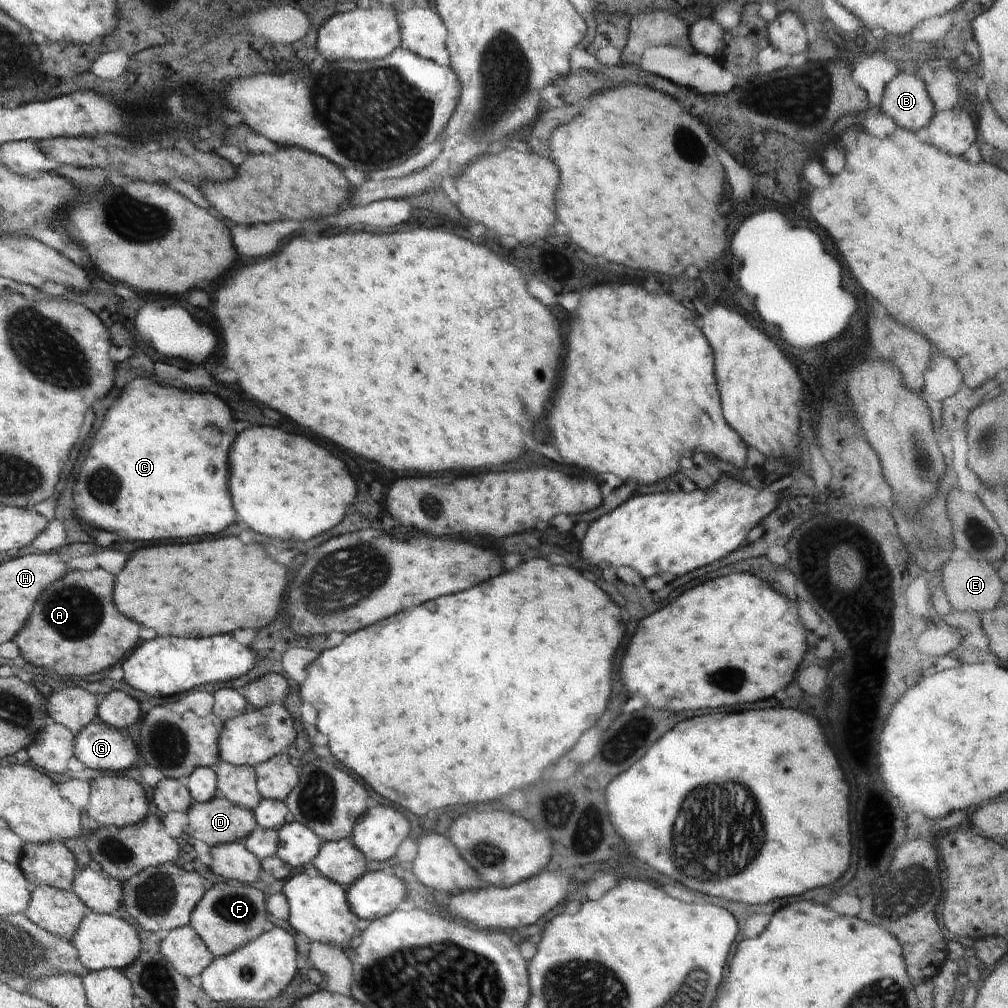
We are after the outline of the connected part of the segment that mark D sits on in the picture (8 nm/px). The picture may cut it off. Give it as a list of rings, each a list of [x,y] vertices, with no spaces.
[[[219,795],[205,803],[193,803],[186,813],[187,834],[211,847],[241,842],[257,826],[250,809],[234,805]]]

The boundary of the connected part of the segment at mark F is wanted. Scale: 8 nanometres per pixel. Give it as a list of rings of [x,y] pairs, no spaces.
[[[235,881],[218,882],[208,887],[191,914],[191,927],[198,933],[208,950],[218,957],[226,956],[256,940],[272,924],[268,921],[266,898],[260,889]]]

